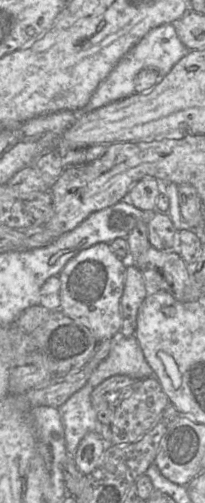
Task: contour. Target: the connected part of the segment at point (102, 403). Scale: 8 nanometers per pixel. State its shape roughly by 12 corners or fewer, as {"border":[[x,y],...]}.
{"border":[[115,375],[91,393],[97,411],[114,410],[137,380]]}

